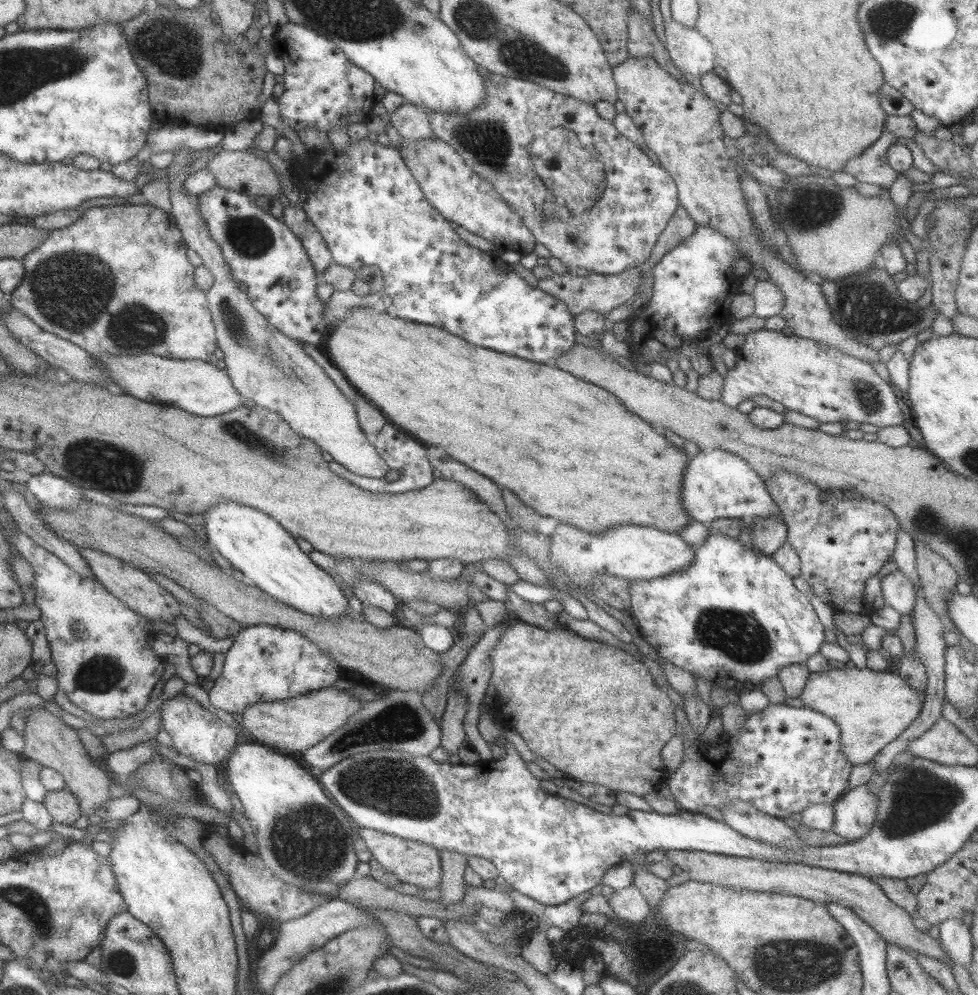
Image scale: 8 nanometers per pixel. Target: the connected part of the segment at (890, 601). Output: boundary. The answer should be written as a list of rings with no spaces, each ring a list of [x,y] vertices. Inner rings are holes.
[[[893,571],[880,580],[880,591],[885,605],[899,613],[910,613],[915,602],[915,587],[901,571]]]

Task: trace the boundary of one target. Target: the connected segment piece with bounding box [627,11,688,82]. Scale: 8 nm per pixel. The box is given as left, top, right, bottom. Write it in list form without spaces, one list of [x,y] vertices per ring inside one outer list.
[[[629,11],[629,19],[627,19],[627,54],[633,59],[650,56],[675,80],[684,82],[688,79],[669,58],[666,48],[655,35],[651,22],[640,13],[633,11]]]

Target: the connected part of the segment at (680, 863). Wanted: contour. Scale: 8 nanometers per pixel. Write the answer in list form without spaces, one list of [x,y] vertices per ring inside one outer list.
[[[667,849],[665,857],[671,859],[670,864],[681,868],[683,874],[687,873],[692,881],[757,892],[787,893],[791,896],[812,900],[815,903],[841,904],[850,908],[886,943],[921,953],[922,956],[939,960],[950,967],[952,965],[941,944],[932,939],[929,934],[919,932],[913,926],[913,918],[918,917],[916,894],[910,892],[904,879],[871,878],[871,876],[866,877],[861,874],[807,866],[799,862],[775,862],[775,860],[723,856],[693,850]]]

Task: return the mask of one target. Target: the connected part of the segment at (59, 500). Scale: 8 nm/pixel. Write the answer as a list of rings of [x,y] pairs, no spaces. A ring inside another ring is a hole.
[[[53,473],[31,475],[25,482],[25,487],[39,503],[57,509],[75,507],[81,501],[87,500],[81,488],[69,483],[66,479],[55,476]]]

